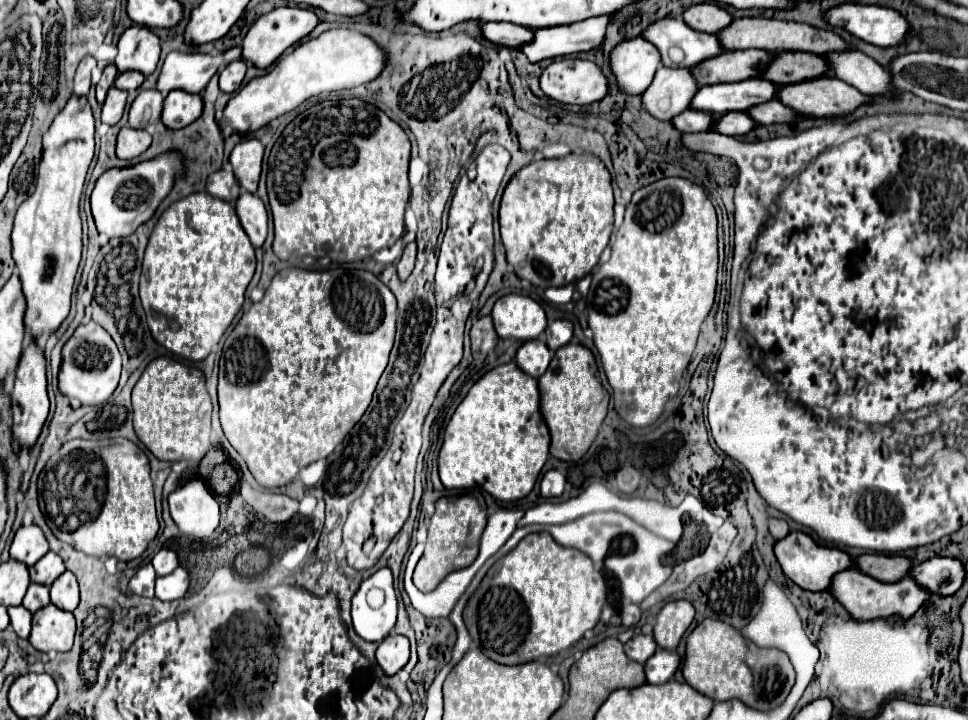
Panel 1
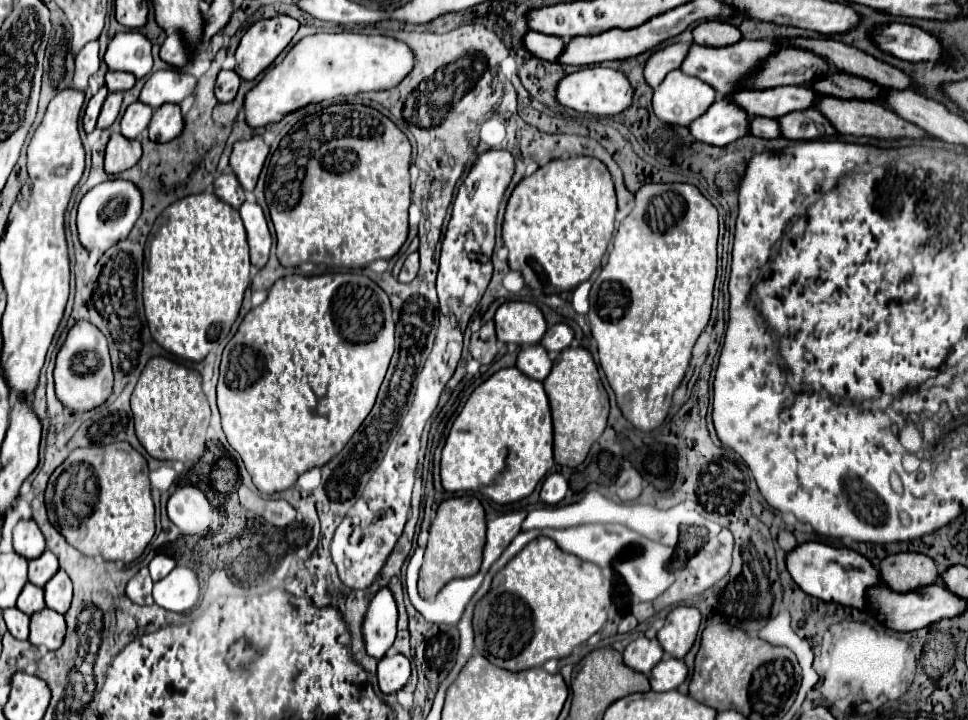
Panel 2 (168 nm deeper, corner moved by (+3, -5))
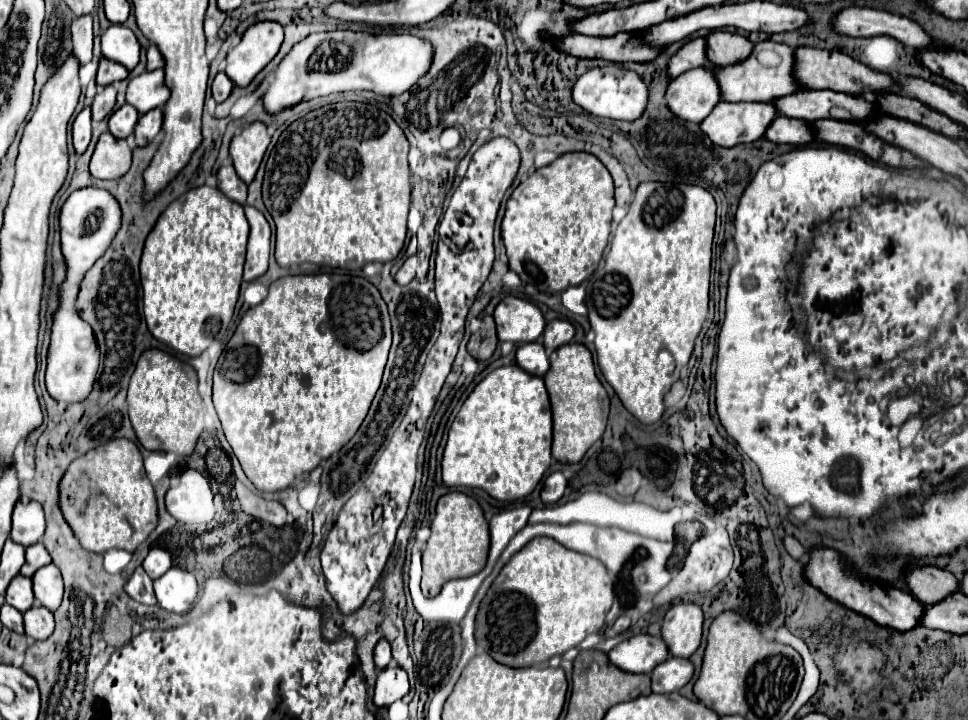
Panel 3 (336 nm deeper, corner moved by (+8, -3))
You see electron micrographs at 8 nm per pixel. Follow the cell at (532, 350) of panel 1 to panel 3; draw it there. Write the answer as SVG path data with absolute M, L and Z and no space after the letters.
M530 342L530 344L522 344L516 352L516 360L518 366L534 376L544 376L548 372L548 356L544 352L542 342Z

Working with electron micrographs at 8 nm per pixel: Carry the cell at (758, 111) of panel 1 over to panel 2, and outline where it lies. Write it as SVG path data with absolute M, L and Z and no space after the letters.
M803 110L787 114L785 118L779 118L779 124L783 136L789 140L819 140L839 134L819 110Z

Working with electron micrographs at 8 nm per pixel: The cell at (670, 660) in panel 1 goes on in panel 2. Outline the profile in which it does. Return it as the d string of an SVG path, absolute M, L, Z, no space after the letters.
M663 658L649 674L649 682L651 688L655 692L667 692L667 690L675 690L679 684L685 682L687 678L687 666L683 660L675 660L675 658Z

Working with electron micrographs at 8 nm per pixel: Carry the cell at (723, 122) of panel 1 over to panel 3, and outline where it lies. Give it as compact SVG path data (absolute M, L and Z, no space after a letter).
M778 116L778 120L772 120L768 132L764 132L764 138L776 144L806 144L814 140L808 122L786 118L786 116Z

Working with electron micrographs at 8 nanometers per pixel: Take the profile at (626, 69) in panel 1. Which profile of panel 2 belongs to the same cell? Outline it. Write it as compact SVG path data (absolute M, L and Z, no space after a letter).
M683 40L683 42L665 46L663 50L655 52L645 64L645 80L649 80L649 86L657 88L669 72L681 68L691 44L693 40Z

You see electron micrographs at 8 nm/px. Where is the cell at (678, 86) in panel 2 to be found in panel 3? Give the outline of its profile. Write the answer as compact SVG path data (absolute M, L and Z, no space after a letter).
M694 68L670 80L664 100L682 120L702 122L720 102L720 88L706 68Z

